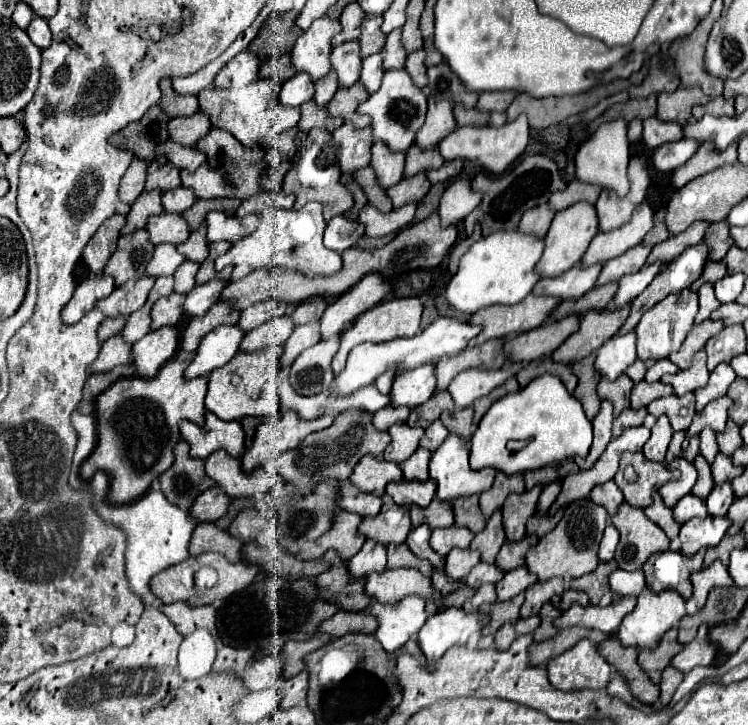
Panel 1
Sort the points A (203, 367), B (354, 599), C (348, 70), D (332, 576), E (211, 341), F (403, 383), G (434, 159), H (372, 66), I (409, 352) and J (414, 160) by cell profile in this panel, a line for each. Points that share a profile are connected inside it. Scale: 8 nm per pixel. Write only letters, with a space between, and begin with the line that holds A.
A E
B D
C
F
G J
H
I

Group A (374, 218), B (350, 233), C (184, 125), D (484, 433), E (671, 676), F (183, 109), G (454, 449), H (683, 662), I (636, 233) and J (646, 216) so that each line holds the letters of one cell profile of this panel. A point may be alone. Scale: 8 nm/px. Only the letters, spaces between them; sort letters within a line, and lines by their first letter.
A
B
C
D
E
F
G
H
I J

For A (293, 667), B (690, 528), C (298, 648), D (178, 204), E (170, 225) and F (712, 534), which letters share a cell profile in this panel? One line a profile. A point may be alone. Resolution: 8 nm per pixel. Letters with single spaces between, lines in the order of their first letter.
A C
B F
D
E

